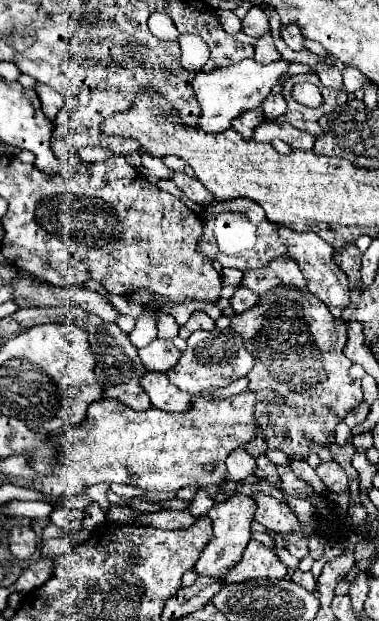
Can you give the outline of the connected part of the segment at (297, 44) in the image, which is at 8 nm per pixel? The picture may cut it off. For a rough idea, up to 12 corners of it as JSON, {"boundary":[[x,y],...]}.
{"boundary":[[282,26],[281,35],[291,50],[303,48],[299,28]]}

